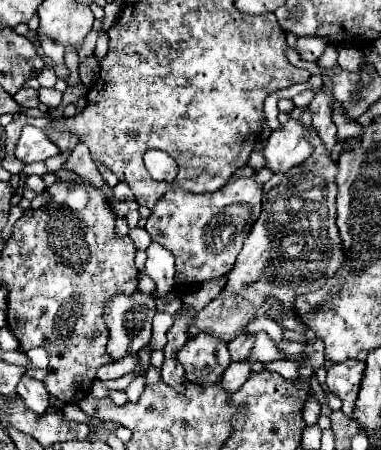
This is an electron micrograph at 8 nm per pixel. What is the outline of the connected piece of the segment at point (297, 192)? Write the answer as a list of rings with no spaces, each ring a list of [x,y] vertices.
[[[323,145],[317,147],[311,157],[301,163],[299,167],[289,169],[289,173],[273,175],[265,185],[263,185],[263,211],[253,225],[251,233],[247,235],[243,249],[237,257],[237,265],[231,269],[227,275],[227,285],[225,289],[203,309],[199,311],[191,325],[187,327],[189,339],[193,339],[199,333],[209,333],[225,343],[233,341],[245,325],[255,317],[255,313],[263,307],[267,297],[277,297],[285,305],[285,309],[293,311],[293,299],[317,291],[319,279],[333,277],[345,263],[345,251],[341,245],[339,229],[335,225],[337,217],[337,207],[335,207],[335,197],[337,197],[337,185],[335,185],[335,175],[337,175],[337,165],[331,161],[331,157],[325,153]]]

